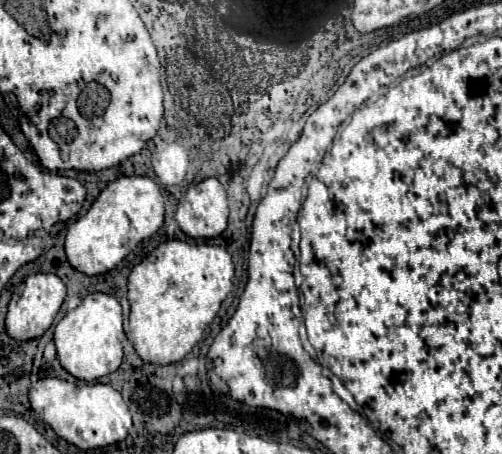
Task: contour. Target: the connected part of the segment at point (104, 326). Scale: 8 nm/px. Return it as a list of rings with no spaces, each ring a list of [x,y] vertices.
[[[104,292],[88,294],[54,328],[54,344],[62,368],[84,382],[92,382],[118,370],[118,366],[122,364],[122,340],[124,330],[120,302]]]

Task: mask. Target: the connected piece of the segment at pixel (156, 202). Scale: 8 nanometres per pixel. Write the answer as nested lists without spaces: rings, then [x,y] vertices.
[[[120,176],[94,200],[90,210],[68,226],[66,256],[74,270],[98,276],[120,264],[144,238],[154,236],[164,224],[164,200],[158,184],[148,176]]]

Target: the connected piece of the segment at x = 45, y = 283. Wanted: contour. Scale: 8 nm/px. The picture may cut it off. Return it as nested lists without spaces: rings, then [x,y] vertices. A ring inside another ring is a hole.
[[[30,274],[17,288],[8,304],[6,332],[12,340],[32,340],[40,338],[54,322],[62,302],[66,298],[64,282],[54,274]]]

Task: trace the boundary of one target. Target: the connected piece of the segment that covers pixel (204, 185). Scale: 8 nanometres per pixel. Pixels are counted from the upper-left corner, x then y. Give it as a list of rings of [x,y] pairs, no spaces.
[[[206,178],[192,186],[178,204],[174,220],[188,238],[216,238],[226,230],[228,200],[216,178]]]

